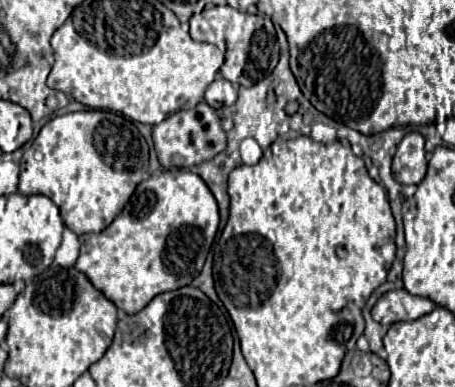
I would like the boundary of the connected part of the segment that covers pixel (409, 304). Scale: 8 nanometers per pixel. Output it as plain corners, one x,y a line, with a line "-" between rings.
406,289
388,291
374,307
372,307
372,319
382,325
392,325
396,321
406,319
418,319
426,313
430,313
436,305
426,297
412,297

